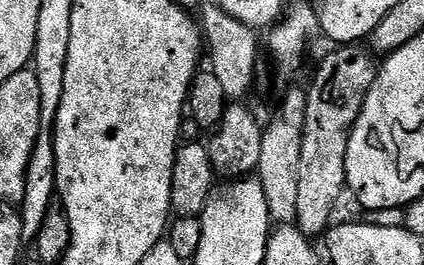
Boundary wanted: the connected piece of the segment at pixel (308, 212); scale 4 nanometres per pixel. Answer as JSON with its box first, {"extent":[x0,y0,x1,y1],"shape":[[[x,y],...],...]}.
{"extent":[295,45,378,236],"shape":[[[341,45],[318,65],[313,75],[313,84],[305,95],[307,109],[299,153],[299,213],[295,224],[304,235],[324,236],[334,222],[333,210],[341,194],[347,191],[347,145],[367,101],[367,93],[375,85],[378,70],[378,60],[368,46]]]}

